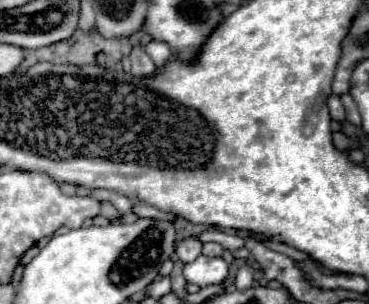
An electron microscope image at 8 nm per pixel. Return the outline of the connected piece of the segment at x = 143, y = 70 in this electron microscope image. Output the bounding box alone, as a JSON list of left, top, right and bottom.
[130,46,156,76]

